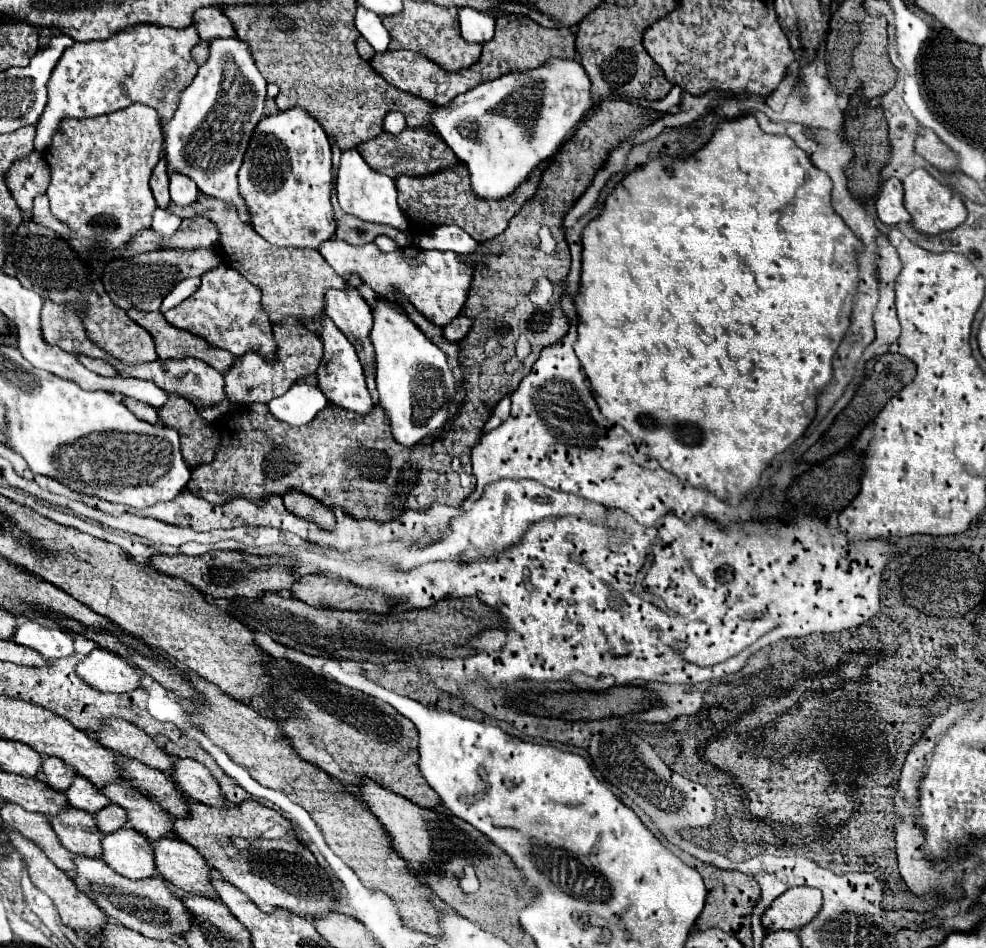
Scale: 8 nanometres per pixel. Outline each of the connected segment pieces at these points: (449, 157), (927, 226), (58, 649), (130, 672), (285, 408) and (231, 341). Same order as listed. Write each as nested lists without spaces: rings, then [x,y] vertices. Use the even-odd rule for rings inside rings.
[[[405,128],[397,136],[389,134],[389,132],[381,132],[373,140],[359,144],[357,150],[361,152],[365,162],[373,170],[377,170],[381,174],[387,174],[389,178],[397,178],[401,174],[407,174],[407,176],[429,176],[429,174],[447,170],[447,168],[457,164],[457,156],[453,156],[453,150],[437,134],[431,134],[427,130]]]
[[[915,168],[905,180],[903,180],[903,192],[905,192],[905,208],[911,214],[911,224],[915,230],[923,234],[939,234],[957,228],[963,224],[967,210],[963,204],[963,198],[951,190],[949,186],[937,182],[925,168]]]
[[[23,622],[15,628],[11,640],[15,644],[21,644],[25,648],[31,648],[35,652],[39,652],[43,658],[51,660],[51,658],[63,658],[63,656],[71,656],[73,654],[73,638],[71,634],[59,630],[59,628],[51,628],[39,622]]]
[[[95,648],[75,668],[77,676],[97,692],[131,692],[139,686],[141,674],[117,654]]]
[[[297,384],[291,386],[281,398],[273,398],[271,402],[267,402],[267,408],[281,422],[287,422],[291,426],[305,426],[327,404],[329,400],[317,386]]]
[[[221,264],[219,268],[205,272],[201,276],[201,288],[177,308],[165,312],[165,318],[169,324],[181,330],[189,330],[191,334],[205,338],[209,344],[217,344],[217,348],[229,350],[237,358],[249,350],[255,350],[263,360],[277,362],[277,342],[273,338],[273,326],[267,326],[269,316],[261,306],[261,290],[253,288],[253,284],[231,266]],[[229,310],[233,320],[237,320],[235,326],[233,320],[229,320]],[[213,320],[227,320],[227,326],[217,328],[217,322]]]

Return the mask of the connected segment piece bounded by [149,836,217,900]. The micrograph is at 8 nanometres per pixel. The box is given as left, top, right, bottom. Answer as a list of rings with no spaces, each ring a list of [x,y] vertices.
[[[159,838],[151,840],[153,860],[157,872],[163,880],[171,882],[173,886],[199,896],[211,896],[217,900],[213,886],[209,882],[211,868],[205,864],[203,856],[193,850],[189,844],[177,838]]]

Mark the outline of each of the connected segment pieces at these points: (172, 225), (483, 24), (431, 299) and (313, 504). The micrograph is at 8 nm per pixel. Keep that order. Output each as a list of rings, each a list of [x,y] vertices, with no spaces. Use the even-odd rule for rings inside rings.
[[[157,208],[155,214],[153,214],[153,232],[159,236],[159,238],[165,238],[165,236],[173,236],[177,232],[181,224],[181,218],[175,216],[173,212],[169,210],[161,210]]]
[[[459,8],[459,26],[461,36],[471,44],[485,44],[493,40],[495,20],[491,16],[483,16],[471,8]]]
[[[331,238],[319,246],[319,254],[339,276],[345,278],[349,274],[359,274],[361,280],[371,286],[373,292],[381,298],[391,300],[393,292],[403,292],[407,300],[415,306],[415,310],[437,326],[445,326],[461,312],[475,272],[471,264],[463,262],[453,252],[421,250],[415,246],[395,248],[393,252],[381,252],[373,242],[353,246],[345,240]]]
[[[287,492],[283,496],[283,502],[285,502],[285,508],[303,518],[303,520],[309,520],[309,522],[315,522],[319,528],[325,528],[325,530],[333,530],[335,526],[335,516],[333,516],[333,510],[325,508],[323,504],[317,504],[317,500],[305,496],[305,494],[299,494],[299,492]]]

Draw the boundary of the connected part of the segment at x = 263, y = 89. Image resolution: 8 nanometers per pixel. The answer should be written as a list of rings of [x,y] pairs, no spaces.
[[[215,38],[211,40],[211,56],[193,78],[193,82],[179,94],[177,110],[169,120],[163,120],[163,138],[165,138],[165,160],[171,172],[191,178],[205,196],[233,200],[239,216],[249,224],[245,202],[237,192],[237,170],[243,162],[245,150],[249,146],[251,134],[259,120],[263,118],[263,104],[267,94],[267,80],[257,70],[249,48],[239,38]]]

